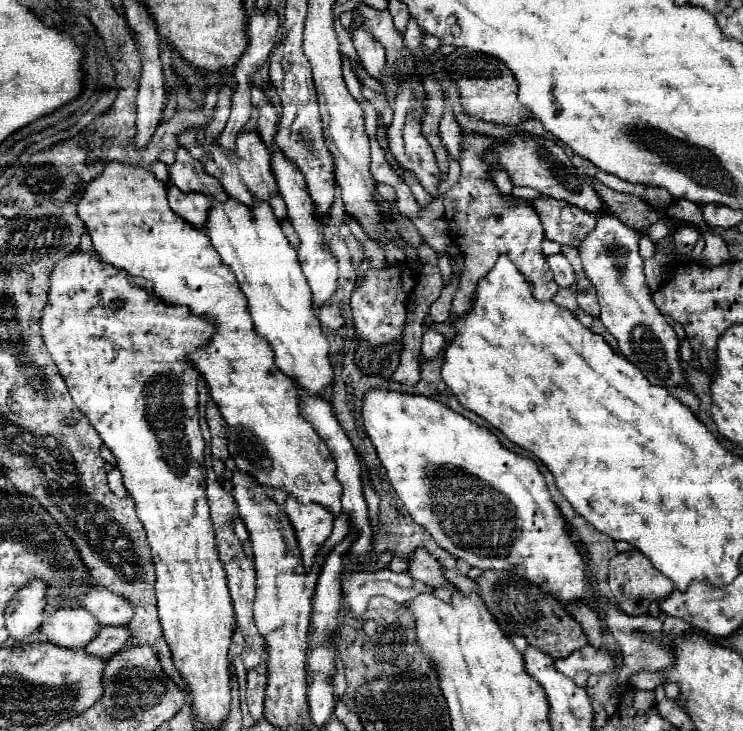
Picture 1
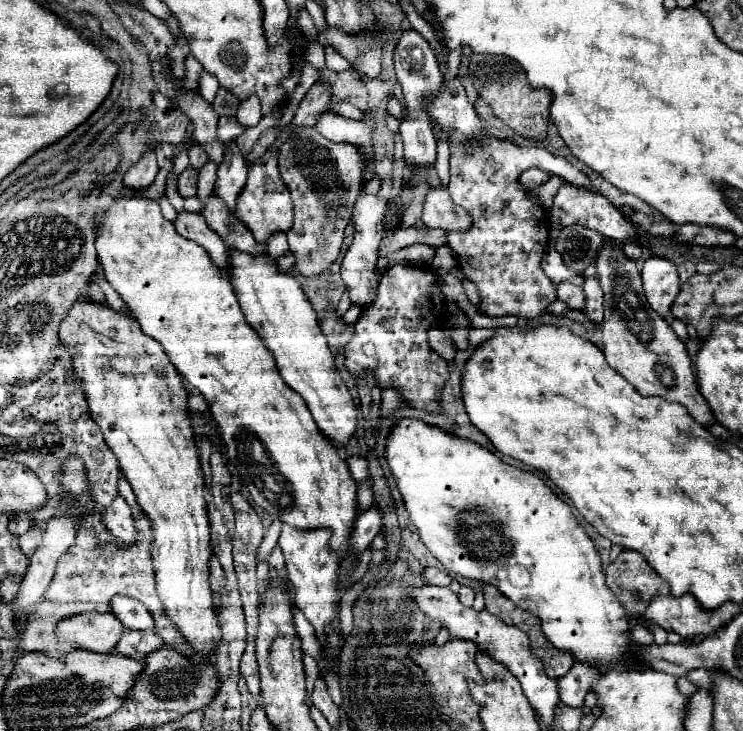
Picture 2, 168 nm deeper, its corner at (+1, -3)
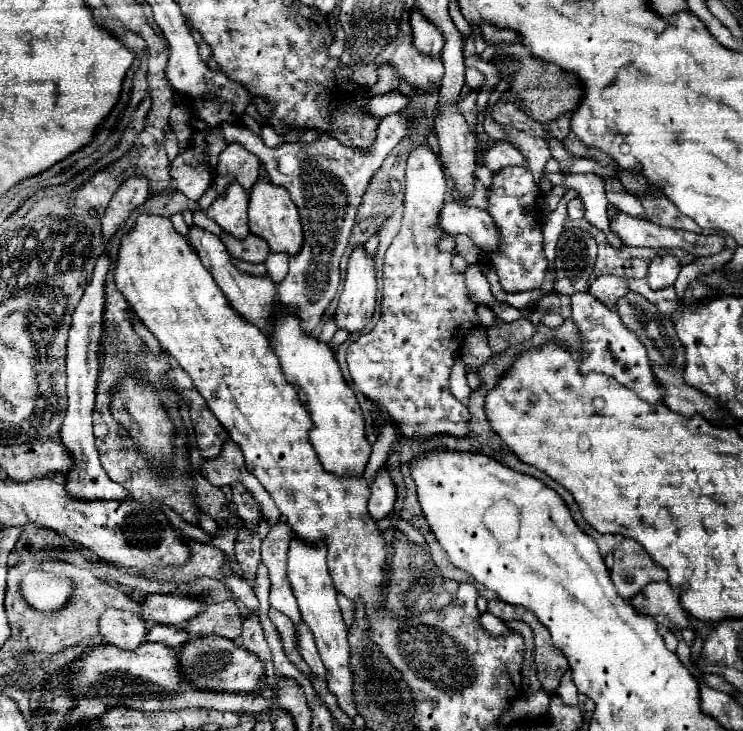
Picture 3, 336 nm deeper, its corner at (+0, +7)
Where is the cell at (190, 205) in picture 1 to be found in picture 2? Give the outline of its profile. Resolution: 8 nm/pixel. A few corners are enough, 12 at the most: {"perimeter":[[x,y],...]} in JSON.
{"perimeter":[[179,212],[175,228],[227,268],[227,246],[201,214]]}

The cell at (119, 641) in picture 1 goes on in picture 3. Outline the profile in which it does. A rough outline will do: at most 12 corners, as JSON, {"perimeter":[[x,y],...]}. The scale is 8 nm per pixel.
{"perimeter":[[176,626],[148,630],[148,642],[182,648],[190,636]]}

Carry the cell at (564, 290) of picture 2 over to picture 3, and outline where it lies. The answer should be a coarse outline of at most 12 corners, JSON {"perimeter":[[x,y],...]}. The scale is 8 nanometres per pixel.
{"perimeter":[[588,292],[572,296],[580,374],[600,372],[650,404],[662,384],[638,336]]}

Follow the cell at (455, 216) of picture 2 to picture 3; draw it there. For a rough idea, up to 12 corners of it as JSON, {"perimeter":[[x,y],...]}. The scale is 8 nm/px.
{"perimeter":[[452,200],[440,220],[448,234],[468,234],[484,252],[500,248],[490,214]]}

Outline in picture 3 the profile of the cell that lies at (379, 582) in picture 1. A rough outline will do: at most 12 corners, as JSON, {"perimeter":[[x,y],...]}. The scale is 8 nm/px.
{"perimeter":[[490,612],[480,616],[484,630],[494,636],[510,632],[504,620]]}

